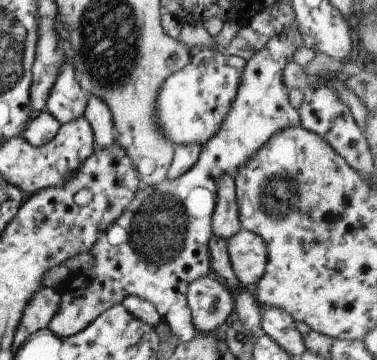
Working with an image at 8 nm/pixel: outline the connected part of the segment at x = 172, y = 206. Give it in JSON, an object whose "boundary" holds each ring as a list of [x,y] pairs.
{"boundary":[[[294,19],[294,23],[286,31],[272,37],[256,55],[248,59],[232,107],[228,109],[228,113],[224,117],[221,128],[216,131],[216,135],[212,135],[208,139],[208,143],[205,143],[201,148],[198,161],[186,173],[182,173],[176,179],[167,177],[155,187],[142,185],[141,189],[136,191],[132,203],[129,207],[126,207],[126,210],[117,219],[118,225],[126,233],[129,233],[129,239],[118,246],[112,247],[106,233],[102,233],[89,252],[96,259],[92,267],[80,270],[80,279],[71,283],[64,283],[57,289],[60,294],[60,305],[58,305],[58,311],[54,313],[48,324],[52,334],[60,338],[70,337],[88,327],[110,307],[121,304],[122,300],[128,295],[135,295],[150,301],[152,305],[157,307],[161,320],[168,323],[170,331],[174,333],[174,337],[178,339],[178,342],[188,343],[197,336],[198,332],[195,330],[194,323],[192,323],[192,312],[187,304],[188,285],[196,279],[208,277],[208,269],[211,263],[208,250],[212,233],[211,221],[216,205],[218,177],[222,173],[226,173],[230,177],[236,177],[236,171],[246,161],[250,161],[256,155],[256,151],[274,133],[282,131],[286,127],[301,125],[298,110],[294,109],[288,102],[289,89],[285,85],[285,69],[286,65],[293,62],[294,53],[298,51],[303,43],[302,35],[298,31],[298,23]]]}

